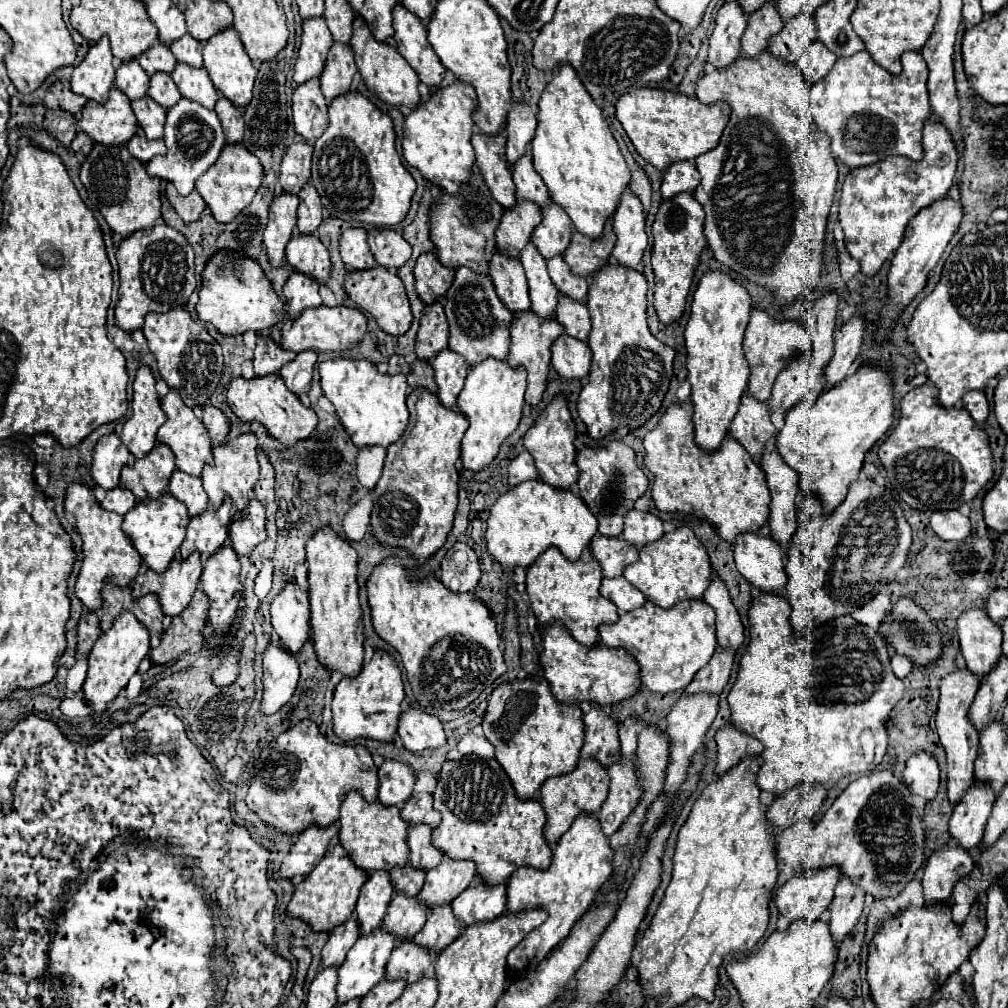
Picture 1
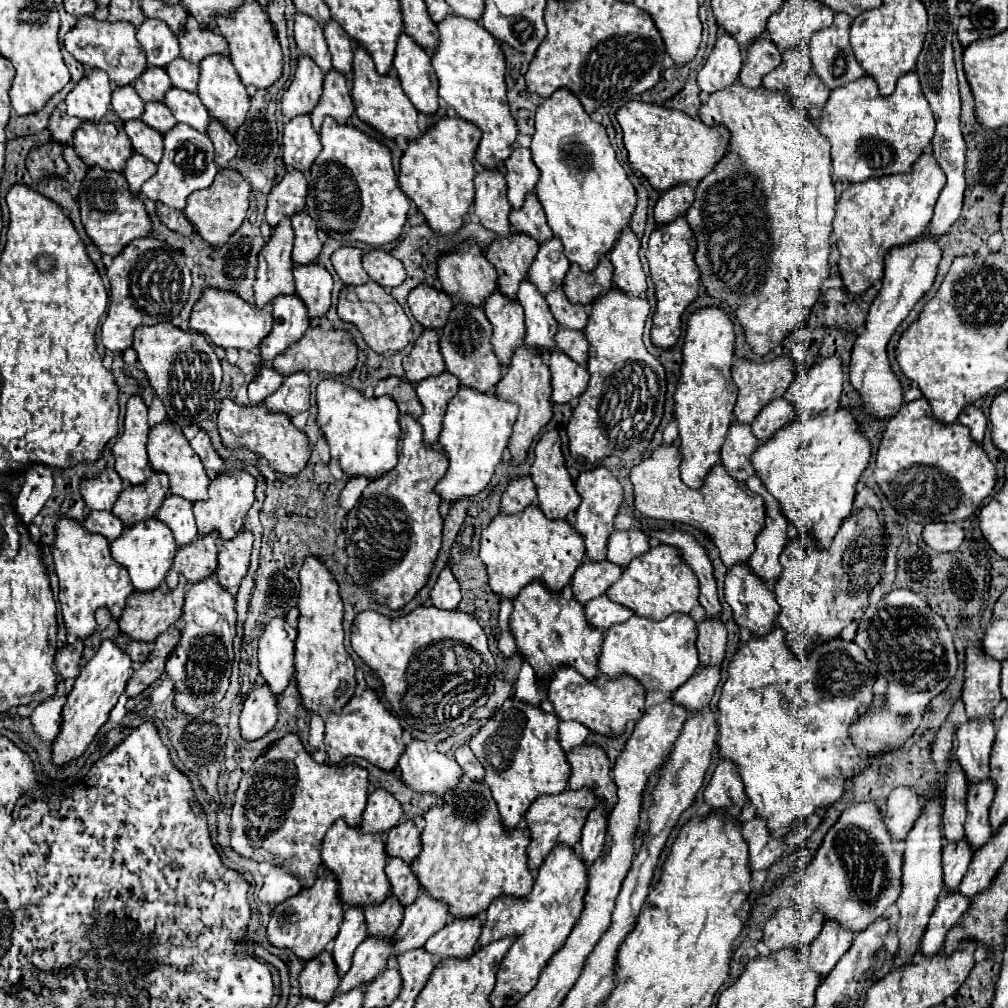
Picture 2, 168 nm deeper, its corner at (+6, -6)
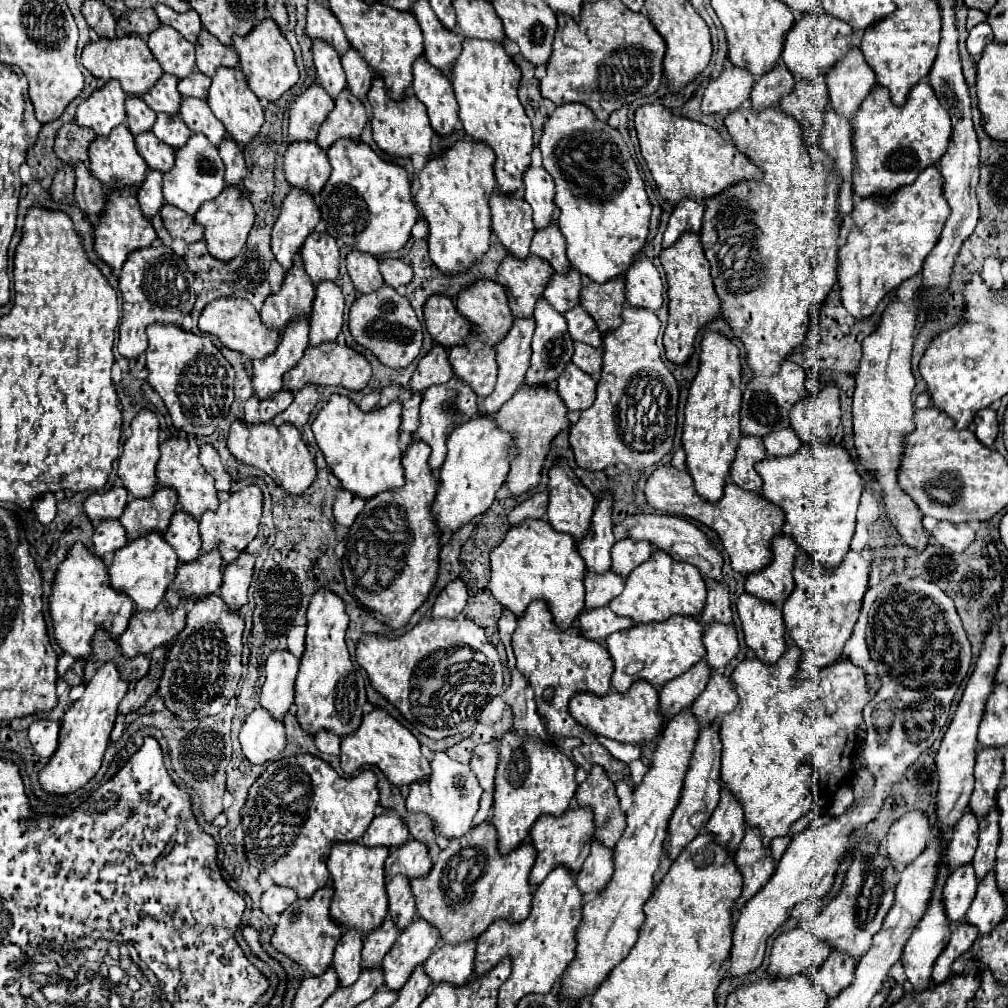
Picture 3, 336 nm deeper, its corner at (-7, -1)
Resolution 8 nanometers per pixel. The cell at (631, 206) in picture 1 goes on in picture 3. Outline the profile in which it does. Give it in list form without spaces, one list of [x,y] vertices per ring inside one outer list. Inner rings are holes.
[[[639,254],[631,270],[625,274],[625,298],[633,308],[657,312],[663,304],[663,282],[649,258]]]

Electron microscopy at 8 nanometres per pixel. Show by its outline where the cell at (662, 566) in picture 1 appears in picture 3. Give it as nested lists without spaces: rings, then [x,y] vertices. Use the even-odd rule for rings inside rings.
[[[657,550],[651,554],[647,562],[637,566],[627,576],[625,590],[611,600],[609,608],[617,616],[629,616],[637,624],[647,624],[647,622],[665,622],[675,614],[697,618],[701,616],[705,598],[707,598],[707,588],[701,572],[693,564],[677,562],[669,558],[669,554]]]

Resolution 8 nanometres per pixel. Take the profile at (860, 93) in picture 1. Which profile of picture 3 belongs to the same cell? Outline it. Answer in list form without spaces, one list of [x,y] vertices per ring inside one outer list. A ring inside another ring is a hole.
[[[925,82],[917,84],[911,90],[911,96],[907,98],[907,104],[903,108],[893,106],[889,90],[885,90],[883,86],[875,86],[873,94],[869,94],[869,98],[865,98],[865,102],[861,104],[861,112],[857,110],[853,118],[853,148],[857,158],[857,170],[853,170],[855,194],[859,198],[871,198],[875,194],[891,194],[901,186],[913,184],[927,166],[935,166],[941,160],[941,156],[947,150],[949,136],[951,136],[949,116],[937,102],[937,96],[933,94],[933,88],[929,84]]]

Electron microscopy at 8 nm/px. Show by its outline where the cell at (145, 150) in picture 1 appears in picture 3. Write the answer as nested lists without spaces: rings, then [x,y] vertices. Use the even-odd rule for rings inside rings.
[[[153,170],[147,172],[147,178],[137,192],[137,200],[145,218],[153,218],[161,210],[161,206],[165,204],[161,194],[161,174],[153,174]]]

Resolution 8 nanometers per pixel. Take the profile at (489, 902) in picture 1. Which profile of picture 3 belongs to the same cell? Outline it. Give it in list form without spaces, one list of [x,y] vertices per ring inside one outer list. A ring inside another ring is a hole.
[[[475,940],[461,942],[457,946],[437,946],[429,960],[423,964],[427,978],[439,986],[441,982],[453,986],[465,986],[473,974]]]

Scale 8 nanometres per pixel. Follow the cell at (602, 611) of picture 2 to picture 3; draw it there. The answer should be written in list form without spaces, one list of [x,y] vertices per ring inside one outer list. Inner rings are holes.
[[[607,606],[597,610],[583,610],[579,616],[579,632],[595,642],[603,642],[613,632],[621,632],[631,626],[631,618],[617,618],[617,614],[613,614]]]

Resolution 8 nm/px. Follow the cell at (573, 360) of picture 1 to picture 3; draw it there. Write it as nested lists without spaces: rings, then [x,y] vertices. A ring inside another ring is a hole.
[[[577,366],[565,368],[559,382],[559,396],[565,402],[569,410],[587,410],[595,402],[595,378],[585,374],[583,370],[577,370]]]

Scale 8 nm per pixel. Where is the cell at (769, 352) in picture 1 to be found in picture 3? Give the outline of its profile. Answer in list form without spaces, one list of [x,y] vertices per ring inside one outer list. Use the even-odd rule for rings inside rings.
[[[785,360],[781,364],[781,372],[775,376],[753,376],[743,392],[741,404],[741,434],[763,438],[771,432],[789,426],[789,410],[807,396],[805,390],[805,372],[801,366]]]

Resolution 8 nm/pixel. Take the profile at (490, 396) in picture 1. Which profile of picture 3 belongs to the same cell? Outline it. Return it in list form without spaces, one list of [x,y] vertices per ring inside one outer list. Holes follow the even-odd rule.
[[[475,416],[467,424],[453,430],[447,440],[447,458],[439,470],[439,490],[431,506],[433,520],[441,534],[457,532],[461,526],[471,522],[475,516],[485,514],[497,490],[503,486],[509,462],[517,450],[513,450],[513,438],[503,430],[497,430],[497,424],[491,416]]]

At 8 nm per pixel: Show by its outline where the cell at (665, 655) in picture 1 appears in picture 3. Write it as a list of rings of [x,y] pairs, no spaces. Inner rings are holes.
[[[673,616],[665,622],[649,622],[649,624],[635,624],[625,632],[611,634],[607,640],[607,650],[613,660],[615,672],[611,676],[611,686],[617,692],[627,692],[633,682],[647,680],[657,690],[667,684],[669,680],[681,676],[689,670],[697,660],[705,658],[703,646],[703,626],[693,618]]]

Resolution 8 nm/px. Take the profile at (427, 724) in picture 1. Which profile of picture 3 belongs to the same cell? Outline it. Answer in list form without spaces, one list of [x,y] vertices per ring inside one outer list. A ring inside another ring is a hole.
[[[437,752],[431,760],[431,776],[427,782],[415,782],[407,796],[409,812],[423,812],[431,818],[433,830],[441,834],[445,840],[461,838],[471,830],[471,820],[479,808],[481,786],[477,782],[475,772],[459,762],[453,762],[445,752]]]

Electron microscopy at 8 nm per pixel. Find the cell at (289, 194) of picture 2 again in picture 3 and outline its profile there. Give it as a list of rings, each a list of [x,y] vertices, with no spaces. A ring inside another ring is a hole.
[[[295,190],[287,194],[271,234],[273,256],[285,272],[293,266],[293,256],[301,252],[303,242],[315,230],[319,220],[321,212],[313,198],[305,198],[305,194],[297,194]]]

